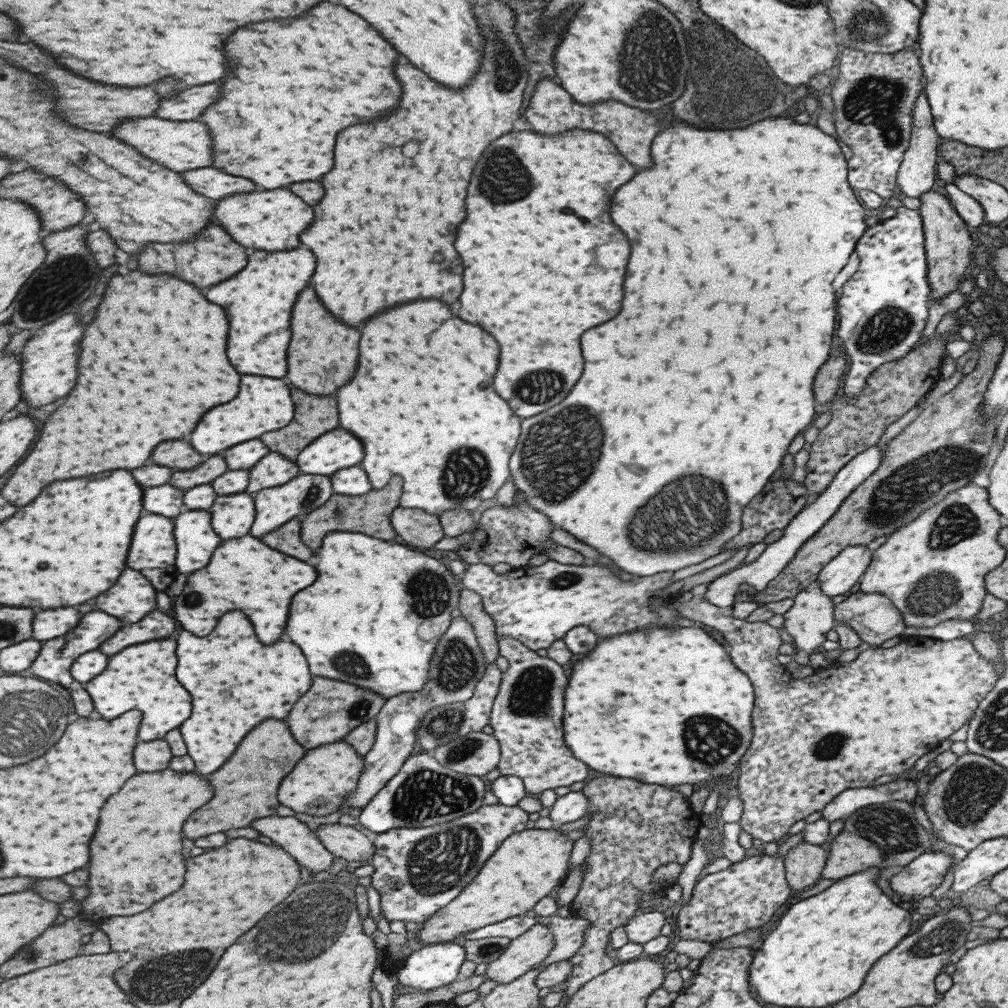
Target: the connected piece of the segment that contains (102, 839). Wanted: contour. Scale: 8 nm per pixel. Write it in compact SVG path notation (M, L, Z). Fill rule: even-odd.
M167 768L159 772L135 774L123 784L119 792L115 792L115 796L109 796L99 812L99 824L93 840L89 842L89 896L79 902L81 918L100 923L102 919L110 916L131 916L149 908L163 896L175 892L181 886L185 874L185 864L181 858L181 826L187 816L205 802L209 802L211 796L211 784L205 778L191 772L177 774Z

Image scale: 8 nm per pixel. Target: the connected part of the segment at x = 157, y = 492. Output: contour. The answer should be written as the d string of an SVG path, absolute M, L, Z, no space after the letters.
M168 482L163 486L145 488L143 490L143 510L173 519L184 509L183 493L184 491L173 488Z

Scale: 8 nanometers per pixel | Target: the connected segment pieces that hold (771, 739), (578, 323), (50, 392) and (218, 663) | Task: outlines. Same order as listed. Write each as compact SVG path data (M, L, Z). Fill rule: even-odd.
M707 583L695 585L690 589L688 601L680 602L679 597L675 597L672 602L666 602L665 607L677 610L683 618L721 632L721 644L725 644L729 660L751 683L754 694L752 735L738 762L737 797L742 804L738 823L743 831L763 843L781 839L791 824L811 812L821 811L836 794L872 787L875 778L885 774L901 776L911 772L913 762L925 754L925 742L927 750L931 750L961 728L996 682L996 668L979 656L967 637L953 640L911 638L891 648L863 650L852 662L835 660L806 678L791 678L776 660L777 649L782 643L777 629L765 621L746 622L733 618L727 611L709 604L704 597L707 587Z
M572 128L569 132L563 132L557 136L535 134L535 131L527 130L509 131L505 136L499 136L497 140L493 140L493 144L489 144L485 148L485 152L481 154L481 158L477 160L477 164L471 172L471 180L469 180L467 196L465 196L465 220L457 226L455 242L453 242L453 248L457 250L461 262L465 264L463 266L463 290L459 296L457 316L469 324L477 324L479 328L485 328L485 332L489 332L497 340L499 364L497 364L497 370L493 376L493 388L509 404L513 414L519 418L535 416L565 398L565 394L577 382L581 368L583 368L583 358L581 358L581 350L579 350L581 332L585 332L587 328L593 328L597 324L603 324L605 320L613 318L619 312L619 302L621 302L621 292L623 292L621 282L625 276L629 244L627 244L623 232L611 224L607 210L609 210L609 200L611 200L613 192L635 174L635 168L627 160L623 160L623 156L613 148L609 139L603 142L603 138L601 133L597 134L597 132L589 132L589 129L578 128ZM535 360L543 360L543 364L539 362L537 372L527 372L527 366L533 366Z
M64 314L38 328L17 350L20 360L20 400L28 406L40 407L65 396L75 384L77 346L81 340L81 328L75 316Z
M225 612L209 636L197 638L181 630L177 634L175 678L193 698L191 718L179 730L187 746L187 756L195 762L195 772L215 772L255 724L265 718L281 720L293 702L307 692L311 674L299 648L277 640L271 646L257 642L249 620L241 612ZM245 710L255 712L245 712ZM229 742L229 744L223 744Z

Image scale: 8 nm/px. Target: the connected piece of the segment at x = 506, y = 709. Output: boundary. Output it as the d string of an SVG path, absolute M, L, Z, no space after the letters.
M496 636L496 641L499 656L509 663L501 676L488 723L500 750L496 768L503 776L519 778L527 794L533 795L583 782L587 768L571 756L561 730L563 688L567 684L563 668L548 657L541 658L527 650L518 640Z

